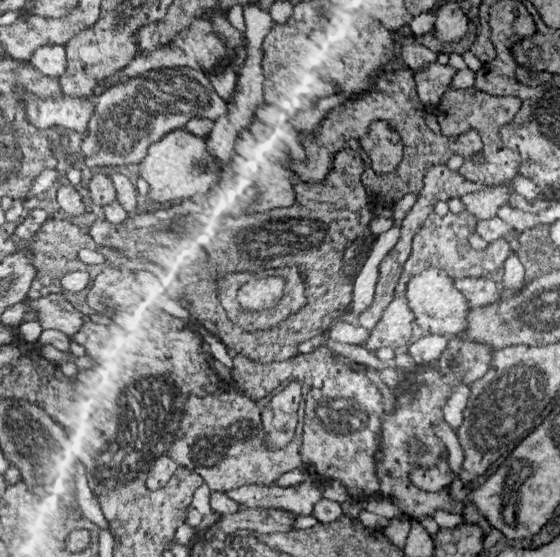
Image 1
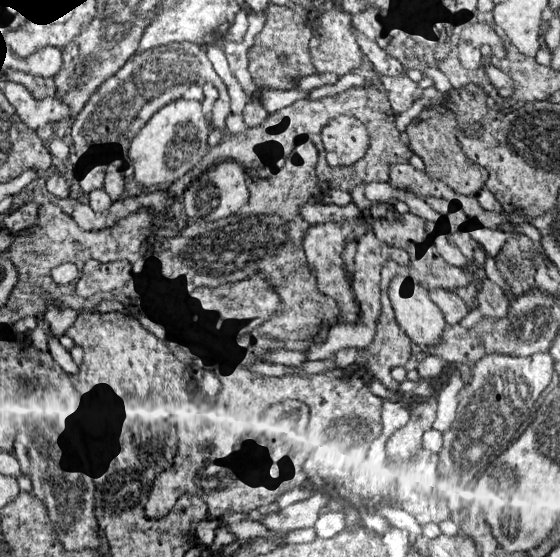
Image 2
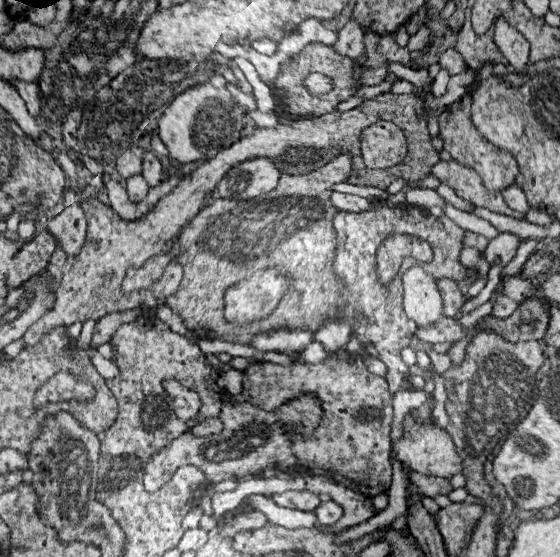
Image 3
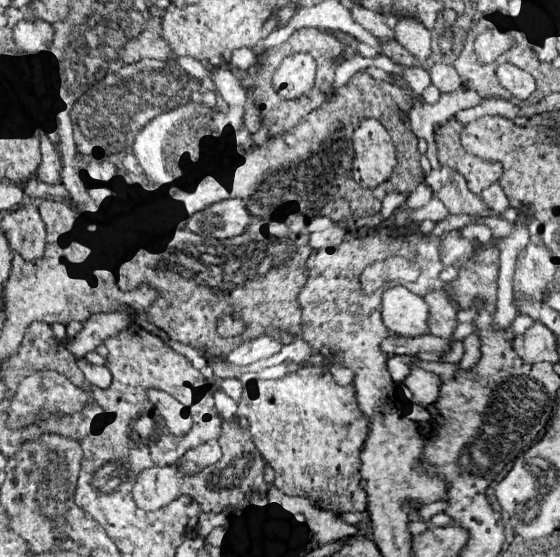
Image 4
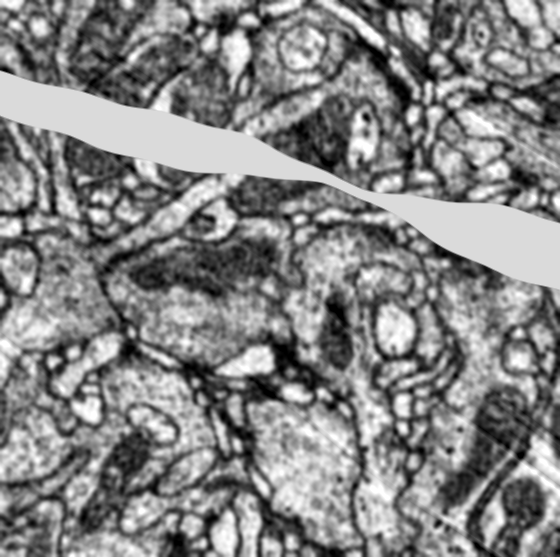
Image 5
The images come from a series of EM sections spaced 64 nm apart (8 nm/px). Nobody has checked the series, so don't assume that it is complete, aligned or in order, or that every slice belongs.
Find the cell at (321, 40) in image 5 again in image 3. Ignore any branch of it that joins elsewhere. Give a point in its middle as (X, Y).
(319, 84)

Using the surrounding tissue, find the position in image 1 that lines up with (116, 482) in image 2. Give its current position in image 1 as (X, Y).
(110, 458)

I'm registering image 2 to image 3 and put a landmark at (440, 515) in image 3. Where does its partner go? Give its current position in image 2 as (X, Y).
(429, 544)

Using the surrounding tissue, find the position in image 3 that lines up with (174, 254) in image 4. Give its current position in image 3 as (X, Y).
(201, 229)

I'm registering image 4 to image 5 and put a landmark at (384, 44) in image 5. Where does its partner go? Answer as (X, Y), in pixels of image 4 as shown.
(380, 61)

